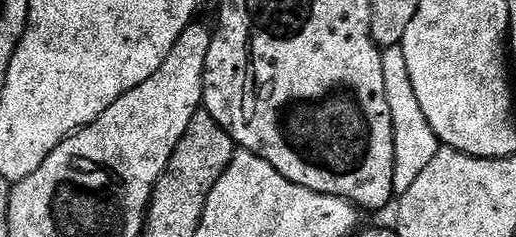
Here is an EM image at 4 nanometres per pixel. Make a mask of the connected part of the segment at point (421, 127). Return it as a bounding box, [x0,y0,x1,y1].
[381,46,441,196]

